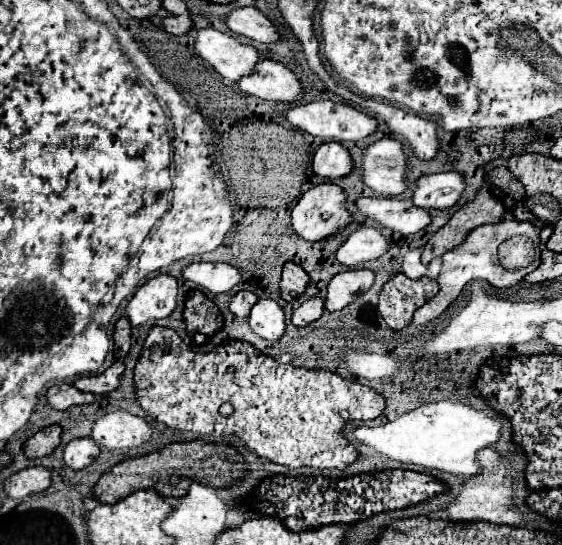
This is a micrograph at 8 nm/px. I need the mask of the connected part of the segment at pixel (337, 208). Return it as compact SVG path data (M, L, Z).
M331 183L311 187L297 199L291 223L297 235L307 241L321 241L327 235L333 235L339 227L351 223L343 189Z

